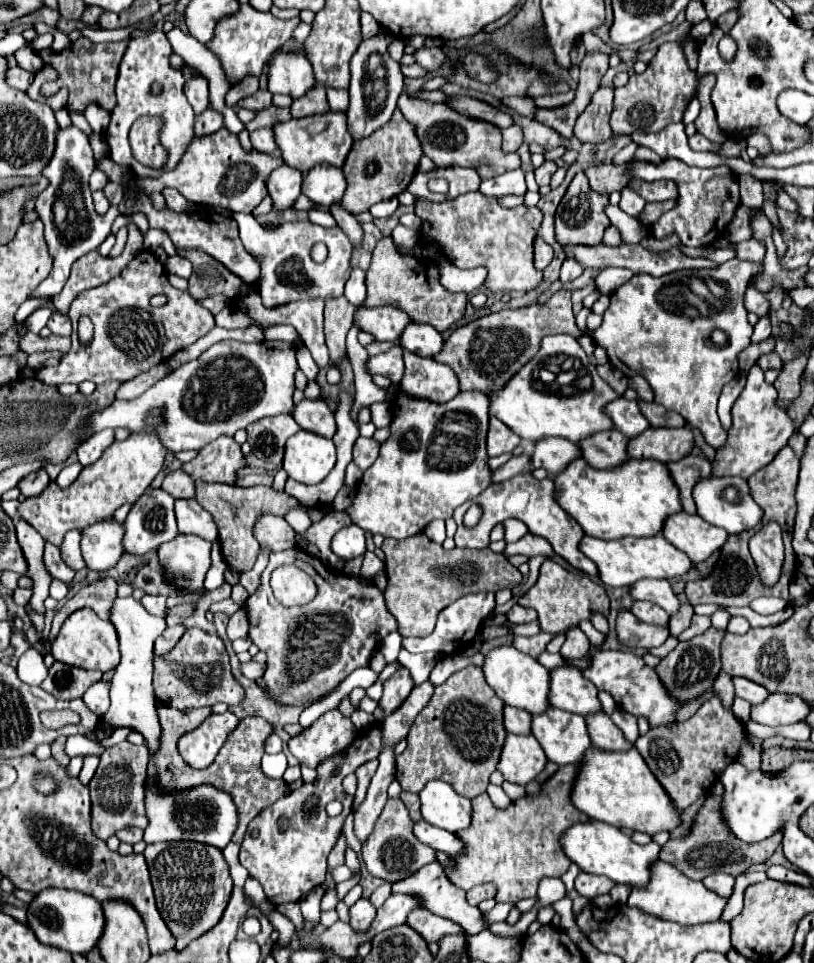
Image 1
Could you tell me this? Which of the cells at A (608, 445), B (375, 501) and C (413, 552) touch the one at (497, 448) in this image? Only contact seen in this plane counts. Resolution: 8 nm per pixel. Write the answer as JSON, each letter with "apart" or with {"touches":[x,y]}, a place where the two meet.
{"A":"apart","B":{"touches":[485,438]},"C":"apart"}

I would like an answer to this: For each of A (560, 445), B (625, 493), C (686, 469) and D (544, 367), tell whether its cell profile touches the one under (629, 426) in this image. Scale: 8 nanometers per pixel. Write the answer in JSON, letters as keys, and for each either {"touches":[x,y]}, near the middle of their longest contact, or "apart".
{"A":"apart","B":"apart","C":"apart","D":{"touches":[608,414]}}

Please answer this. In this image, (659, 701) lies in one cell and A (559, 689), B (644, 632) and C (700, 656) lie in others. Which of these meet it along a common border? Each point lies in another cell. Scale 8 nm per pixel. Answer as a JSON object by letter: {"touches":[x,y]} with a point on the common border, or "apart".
{"A":{"touches":[588,679]},"B":{"touches":[632,650]},"C":{"touches":[666,689]}}

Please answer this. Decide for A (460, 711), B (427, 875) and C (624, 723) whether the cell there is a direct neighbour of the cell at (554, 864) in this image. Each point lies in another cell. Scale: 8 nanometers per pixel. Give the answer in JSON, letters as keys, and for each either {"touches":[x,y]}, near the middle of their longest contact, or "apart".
{"A":{"touches":[478,795]},"B":{"touches":[452,881]},"C":"apart"}

